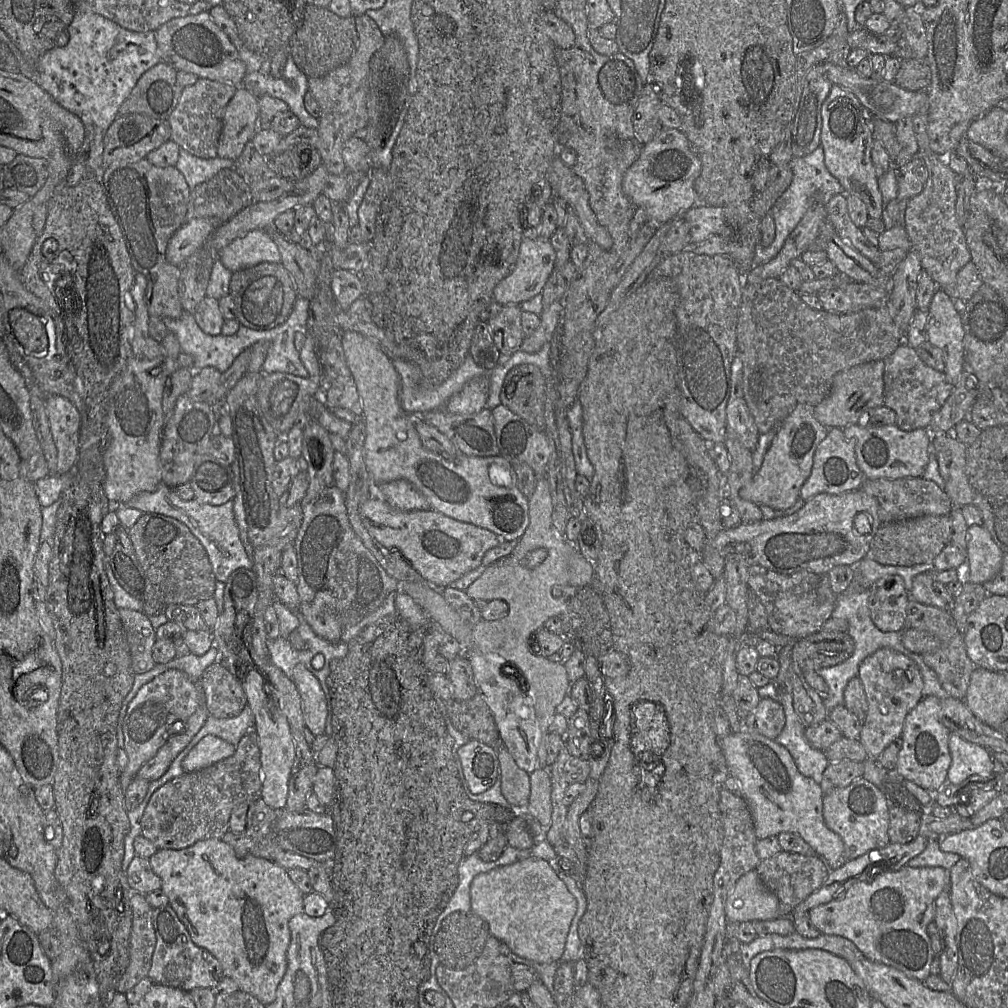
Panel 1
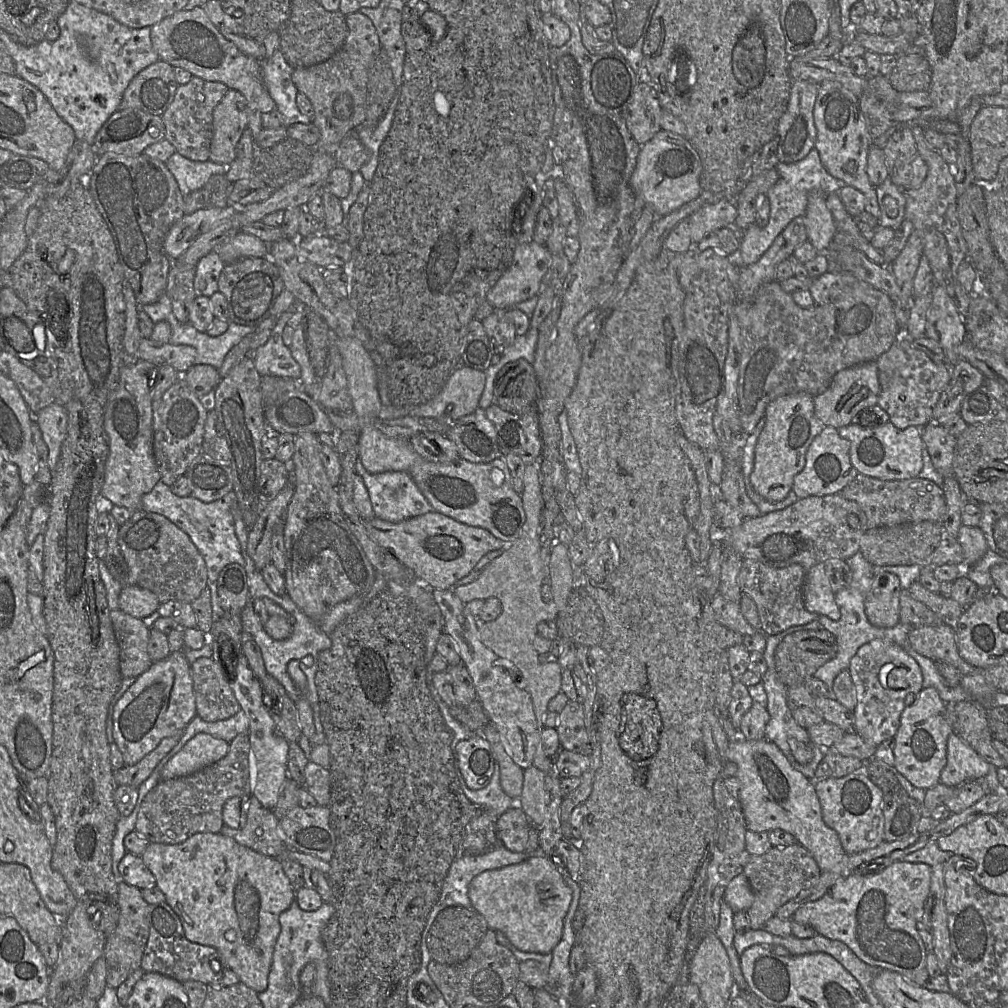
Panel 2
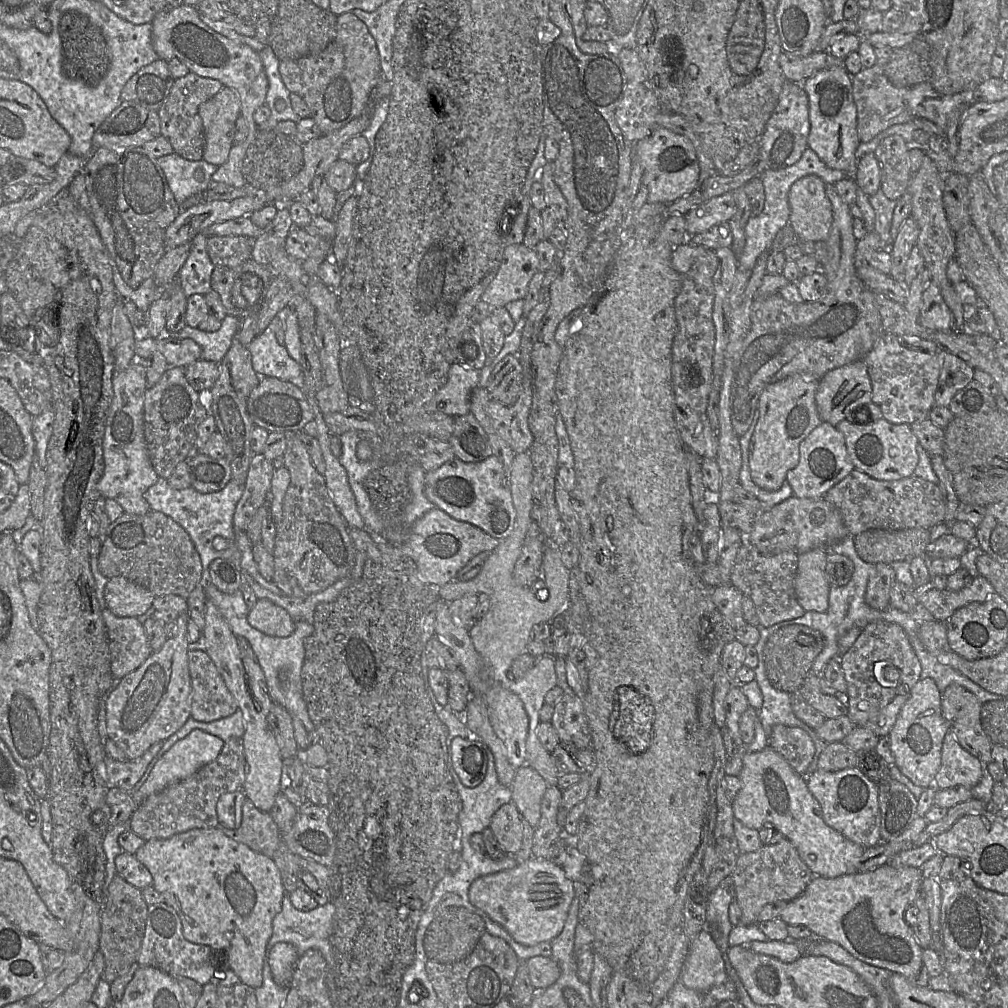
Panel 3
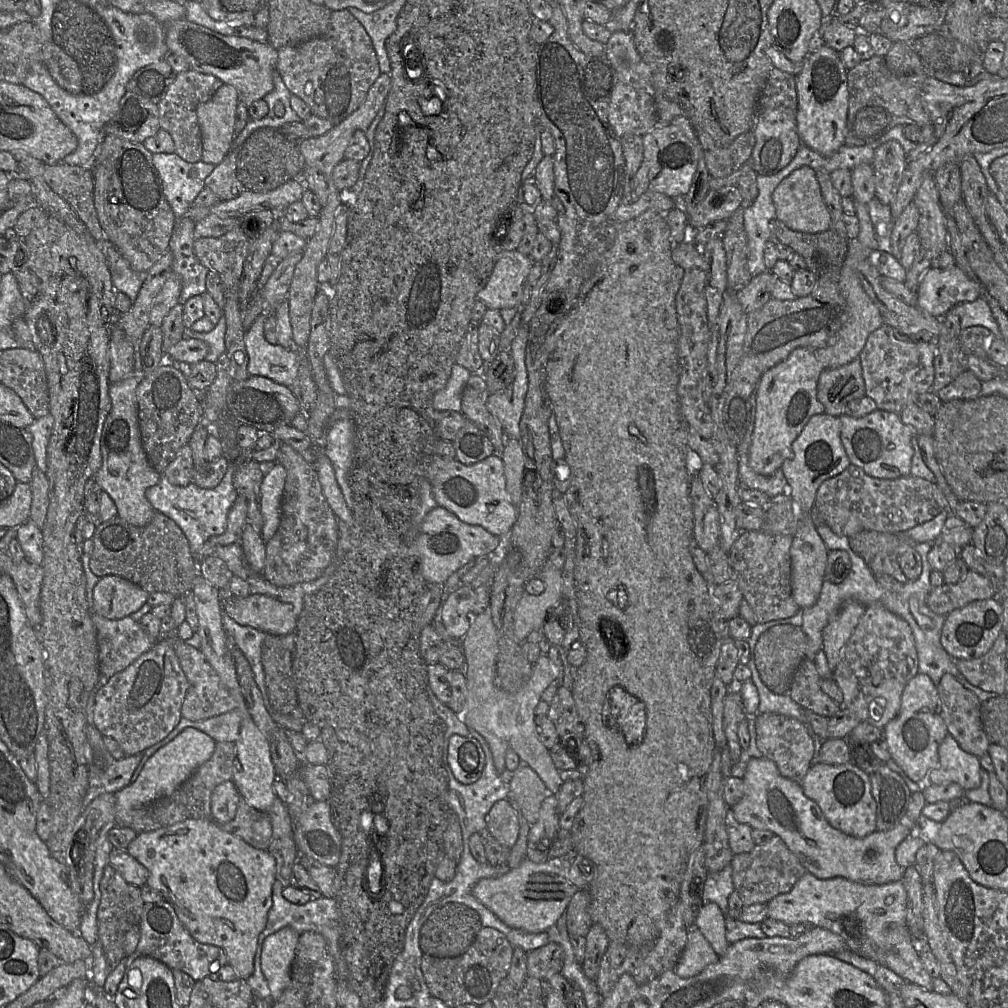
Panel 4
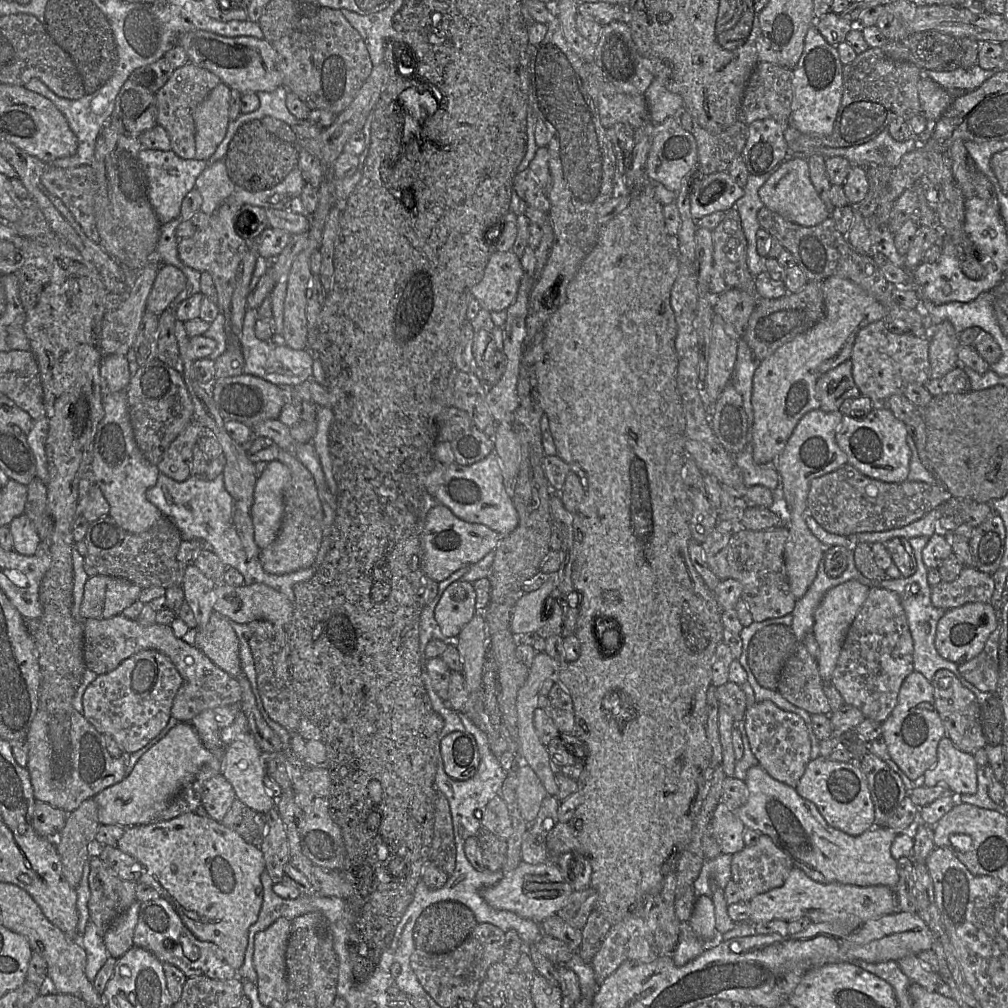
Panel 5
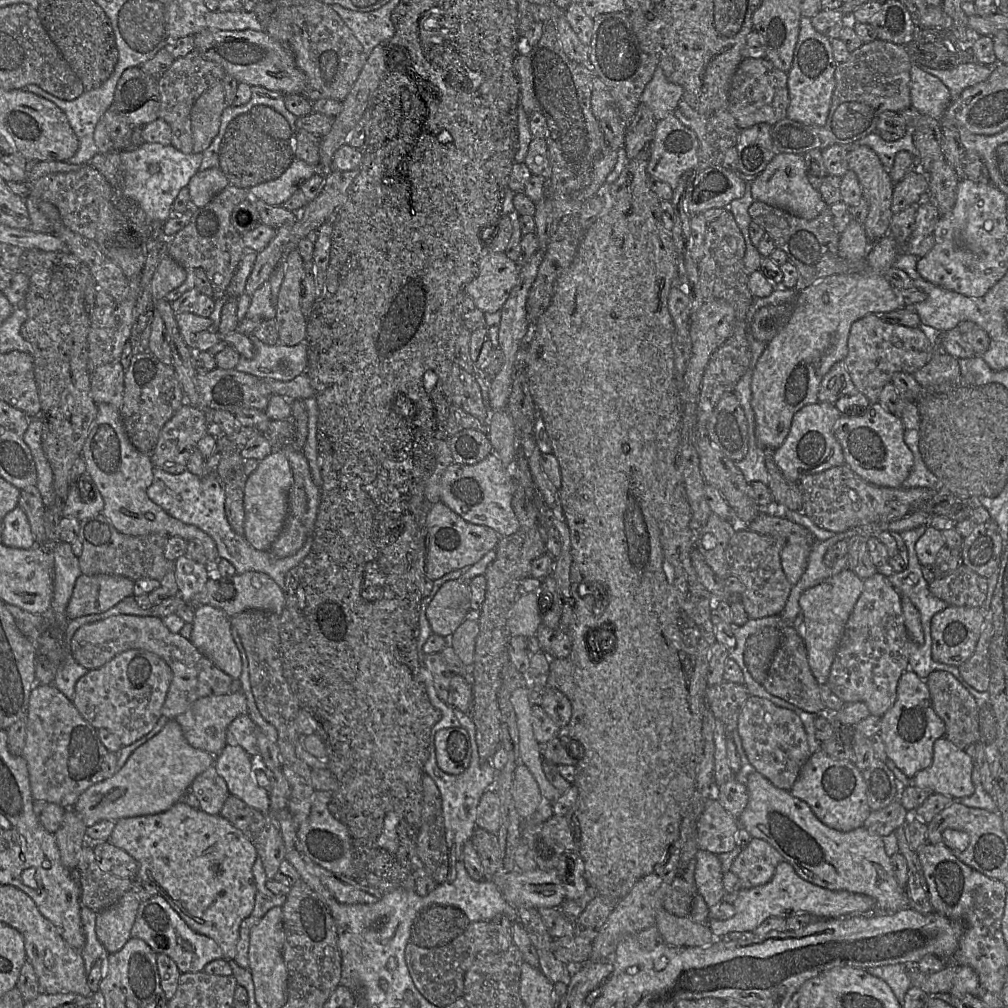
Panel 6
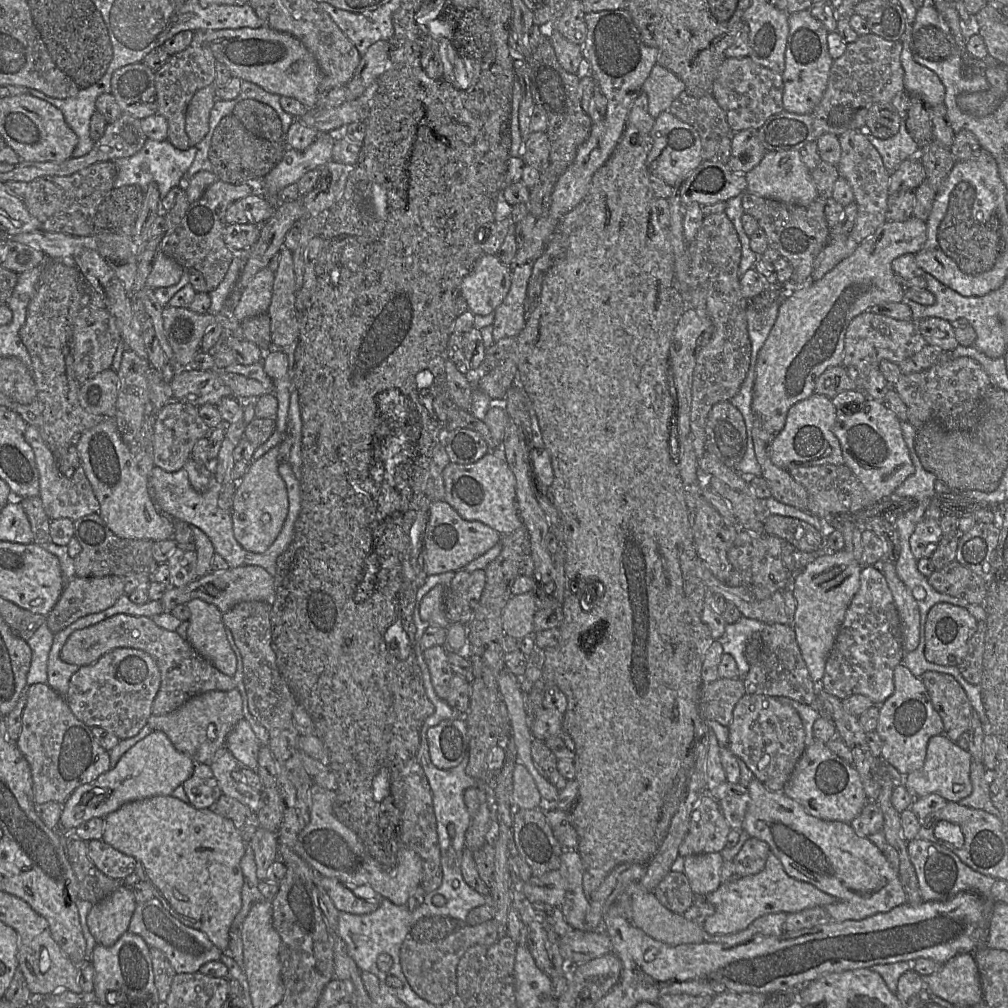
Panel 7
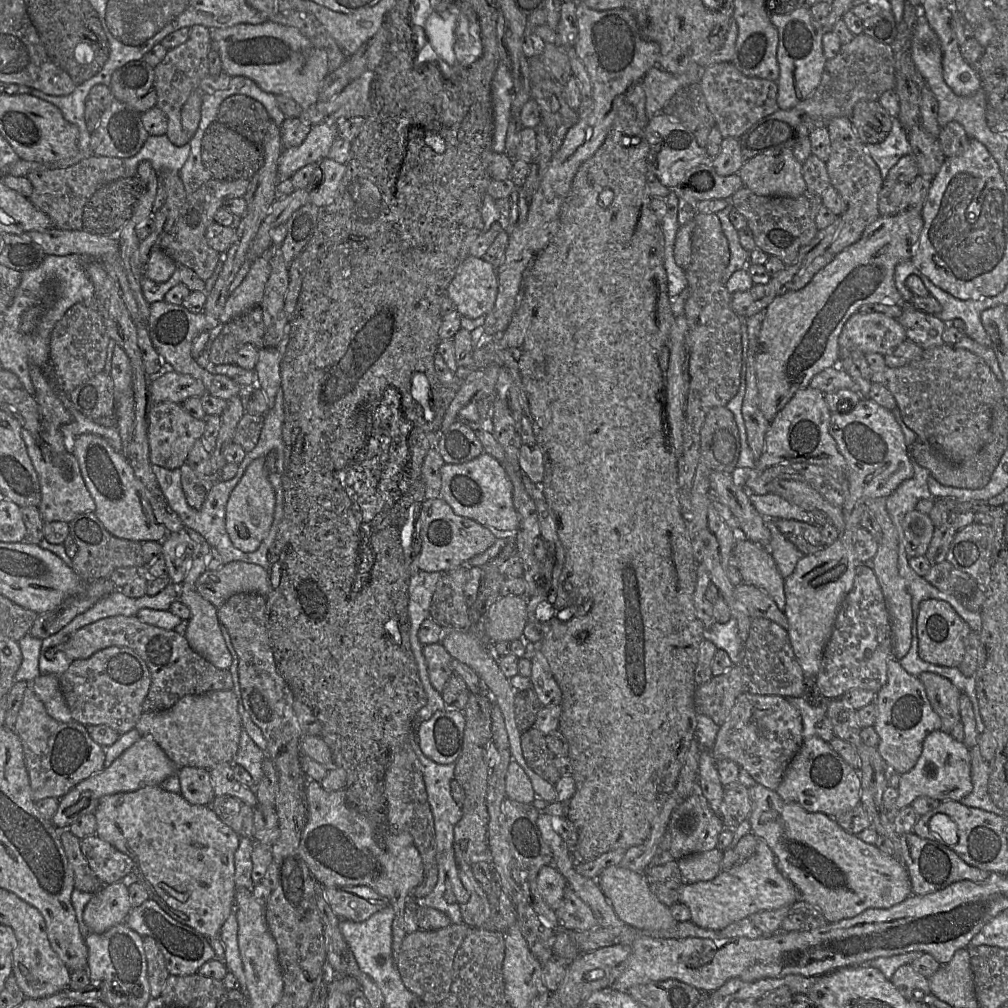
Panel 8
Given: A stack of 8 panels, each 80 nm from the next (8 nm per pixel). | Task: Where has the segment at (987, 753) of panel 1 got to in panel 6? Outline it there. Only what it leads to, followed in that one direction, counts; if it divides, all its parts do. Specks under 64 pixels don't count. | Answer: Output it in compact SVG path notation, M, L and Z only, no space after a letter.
M941 737L934 742L931 766L919 771L910 780L917 788L961 799L970 797L975 791L973 768L973 759L964 750L957 748L946 737Z

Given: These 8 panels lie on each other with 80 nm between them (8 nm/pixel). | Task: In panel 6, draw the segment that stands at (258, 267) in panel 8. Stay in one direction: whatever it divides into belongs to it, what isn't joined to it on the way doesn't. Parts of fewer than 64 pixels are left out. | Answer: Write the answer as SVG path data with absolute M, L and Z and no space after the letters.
M267 281L251 296L251 302L246 317L243 321L239 322L237 330L244 335L248 335L252 333L263 320L274 320L275 314L276 311L272 301L271 284Z

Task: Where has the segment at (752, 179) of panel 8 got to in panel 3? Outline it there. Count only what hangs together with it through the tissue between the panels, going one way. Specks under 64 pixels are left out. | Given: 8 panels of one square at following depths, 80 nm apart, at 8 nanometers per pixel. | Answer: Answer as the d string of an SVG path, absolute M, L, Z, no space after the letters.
M816 175L797 180L789 191L789 223L796 235L806 241L827 241L833 214L825 183Z

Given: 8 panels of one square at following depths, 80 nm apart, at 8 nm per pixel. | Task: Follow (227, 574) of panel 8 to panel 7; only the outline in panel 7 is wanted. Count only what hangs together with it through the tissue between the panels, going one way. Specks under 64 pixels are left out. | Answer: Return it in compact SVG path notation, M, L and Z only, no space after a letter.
M239 566L228 568L224 571L213 571L201 578L197 578L190 584L182 587L169 587L161 599L163 613L171 611L180 604L187 604L192 599L201 599L215 605L221 613L243 601L264 601L271 606L276 599L274 577L260 566Z

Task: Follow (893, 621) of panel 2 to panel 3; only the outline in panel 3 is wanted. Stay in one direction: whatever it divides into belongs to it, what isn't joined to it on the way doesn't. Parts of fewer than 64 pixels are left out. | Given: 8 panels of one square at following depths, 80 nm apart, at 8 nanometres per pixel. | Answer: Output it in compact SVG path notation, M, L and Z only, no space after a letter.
M876 564L875 573L868 582L865 601L871 608L882 611L891 606L891 589L898 580L891 564Z

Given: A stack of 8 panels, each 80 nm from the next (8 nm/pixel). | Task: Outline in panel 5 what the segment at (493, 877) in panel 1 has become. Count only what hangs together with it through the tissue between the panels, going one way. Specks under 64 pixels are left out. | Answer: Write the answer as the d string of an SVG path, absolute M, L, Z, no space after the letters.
M554 862L539 865L521 863L515 871L505 876L497 884L480 891L481 897L491 907L506 910L525 919L541 923L550 916L558 914L573 890L563 878Z

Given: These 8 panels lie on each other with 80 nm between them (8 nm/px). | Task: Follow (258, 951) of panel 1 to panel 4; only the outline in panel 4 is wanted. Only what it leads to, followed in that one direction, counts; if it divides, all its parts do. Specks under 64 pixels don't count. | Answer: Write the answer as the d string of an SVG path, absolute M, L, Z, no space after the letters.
M187 819L171 826L138 833L126 852L148 870L146 886L161 893L192 938L221 948L238 979L249 978L254 971L258 938L266 927L268 912L273 903L272 888L276 878L272 855L224 831L212 819Z

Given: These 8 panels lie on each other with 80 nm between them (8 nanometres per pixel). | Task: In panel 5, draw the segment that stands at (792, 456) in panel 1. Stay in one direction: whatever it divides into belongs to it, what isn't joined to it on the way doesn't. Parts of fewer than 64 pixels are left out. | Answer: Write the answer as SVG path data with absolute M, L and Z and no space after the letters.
M829 277L822 281L822 291L825 305L824 317L809 330L798 334L791 341L779 347L772 355L759 361L754 372L752 447L753 459L757 464L775 463L800 419L807 412L820 408L817 393L818 379L829 370L850 359L856 336L862 328L872 322L887 318L886 308L862 287L848 278Z

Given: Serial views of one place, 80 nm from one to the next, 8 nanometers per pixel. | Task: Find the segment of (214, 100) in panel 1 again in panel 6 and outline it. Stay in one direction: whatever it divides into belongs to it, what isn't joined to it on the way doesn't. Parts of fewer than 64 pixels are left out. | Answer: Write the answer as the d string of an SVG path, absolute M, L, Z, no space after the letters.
M193 50L183 57L174 59L171 66L159 78L159 117L165 120L172 131L171 144L183 153L193 152L191 110L196 100L210 87L220 83L225 71L216 62Z

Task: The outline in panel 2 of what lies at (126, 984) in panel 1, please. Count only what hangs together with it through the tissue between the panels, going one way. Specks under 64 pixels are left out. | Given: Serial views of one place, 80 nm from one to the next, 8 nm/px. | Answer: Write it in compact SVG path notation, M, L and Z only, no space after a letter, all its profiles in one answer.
M124 881L118 884L118 906L120 916L115 930L105 939L103 957L106 961L106 983L117 989L134 971L140 969L143 952L149 937L147 921L149 904L139 888Z

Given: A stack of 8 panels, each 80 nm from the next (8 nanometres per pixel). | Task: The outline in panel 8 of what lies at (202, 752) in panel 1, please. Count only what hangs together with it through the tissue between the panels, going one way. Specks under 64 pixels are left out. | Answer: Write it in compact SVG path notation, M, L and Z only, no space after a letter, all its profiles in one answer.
M141 737L110 766L83 780L59 799L59 806L51 823L59 830L68 830L81 816L94 814L102 797L120 792L133 792L146 786L161 786L168 777L176 775L178 769L152 738Z

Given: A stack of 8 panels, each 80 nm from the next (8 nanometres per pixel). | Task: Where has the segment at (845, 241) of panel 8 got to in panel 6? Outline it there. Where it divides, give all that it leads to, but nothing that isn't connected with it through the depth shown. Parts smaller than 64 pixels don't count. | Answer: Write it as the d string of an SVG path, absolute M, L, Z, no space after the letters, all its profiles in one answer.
M859 145L847 154L848 168L855 172L862 190L862 199L869 207L863 226L868 238L877 240L888 233L892 213L894 183L877 154L868 146Z

